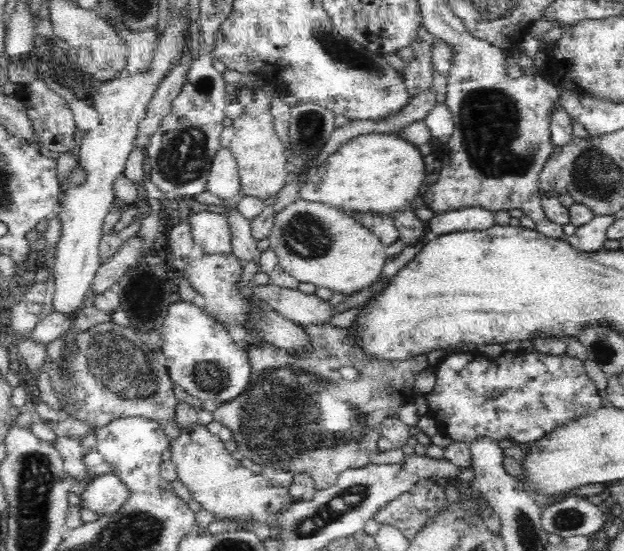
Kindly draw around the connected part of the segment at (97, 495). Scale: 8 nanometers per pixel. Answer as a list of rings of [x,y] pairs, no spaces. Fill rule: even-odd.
[[[107,472],[87,482],[80,497],[82,506],[97,514],[113,514],[119,510],[123,500],[129,496],[129,491],[120,478]]]

